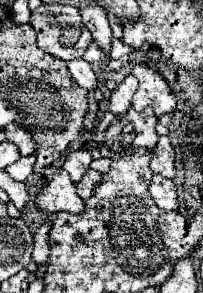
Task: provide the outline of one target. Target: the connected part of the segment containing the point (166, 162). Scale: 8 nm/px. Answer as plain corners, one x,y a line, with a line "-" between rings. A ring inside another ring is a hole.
159,137
157,149
153,149
153,155
151,155
151,169
157,175
175,179
175,149
169,137

